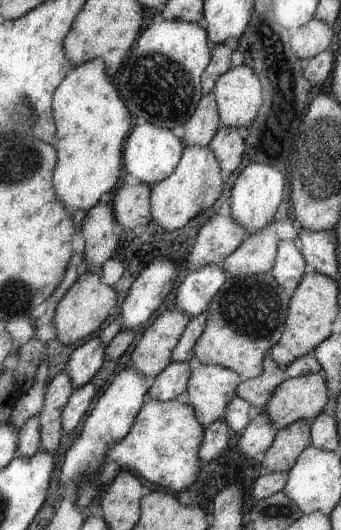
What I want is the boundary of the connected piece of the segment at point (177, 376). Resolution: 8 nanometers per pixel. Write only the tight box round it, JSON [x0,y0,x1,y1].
[149,361,192,401]

